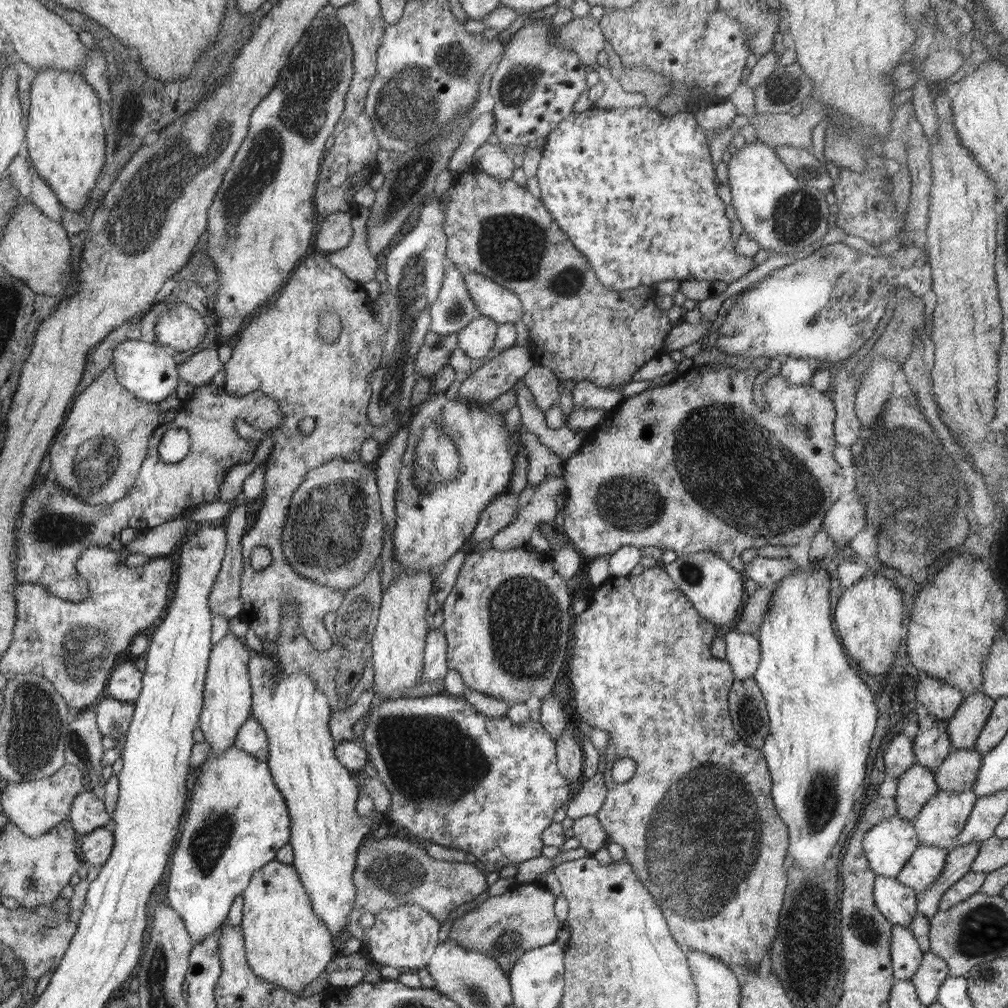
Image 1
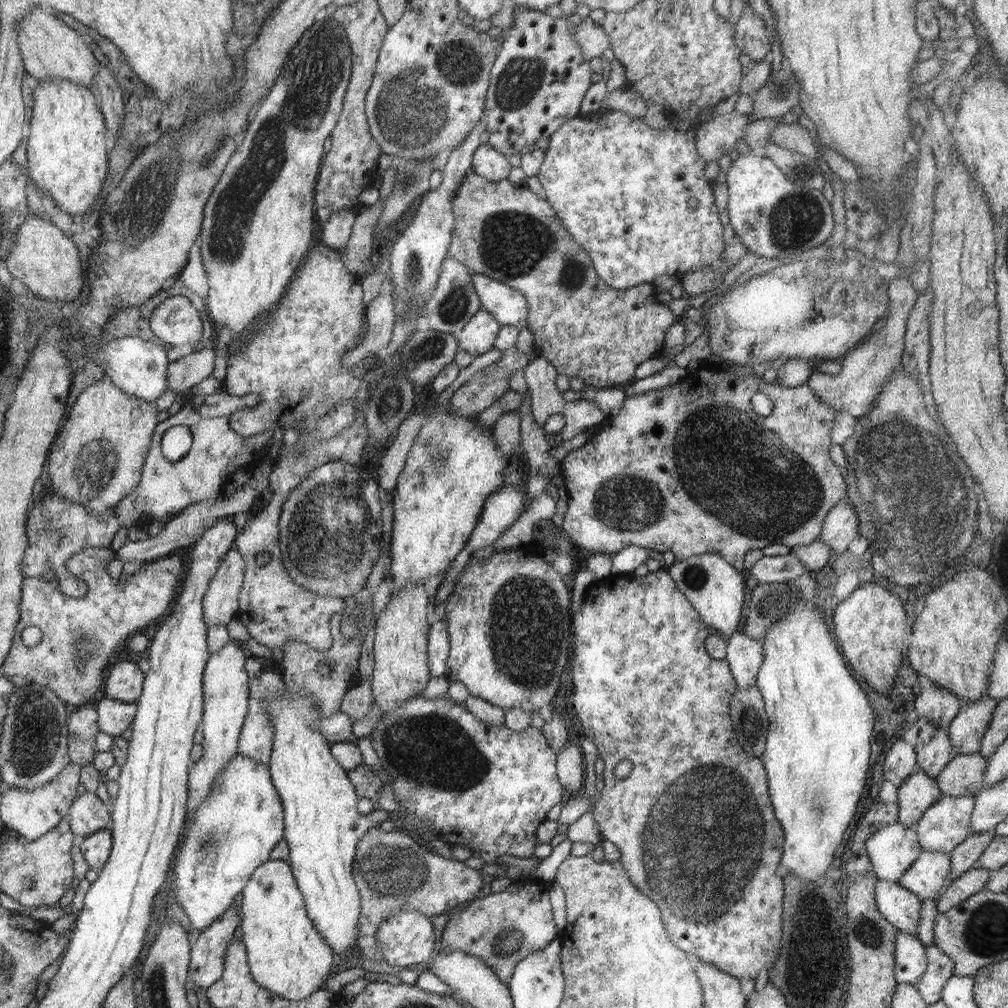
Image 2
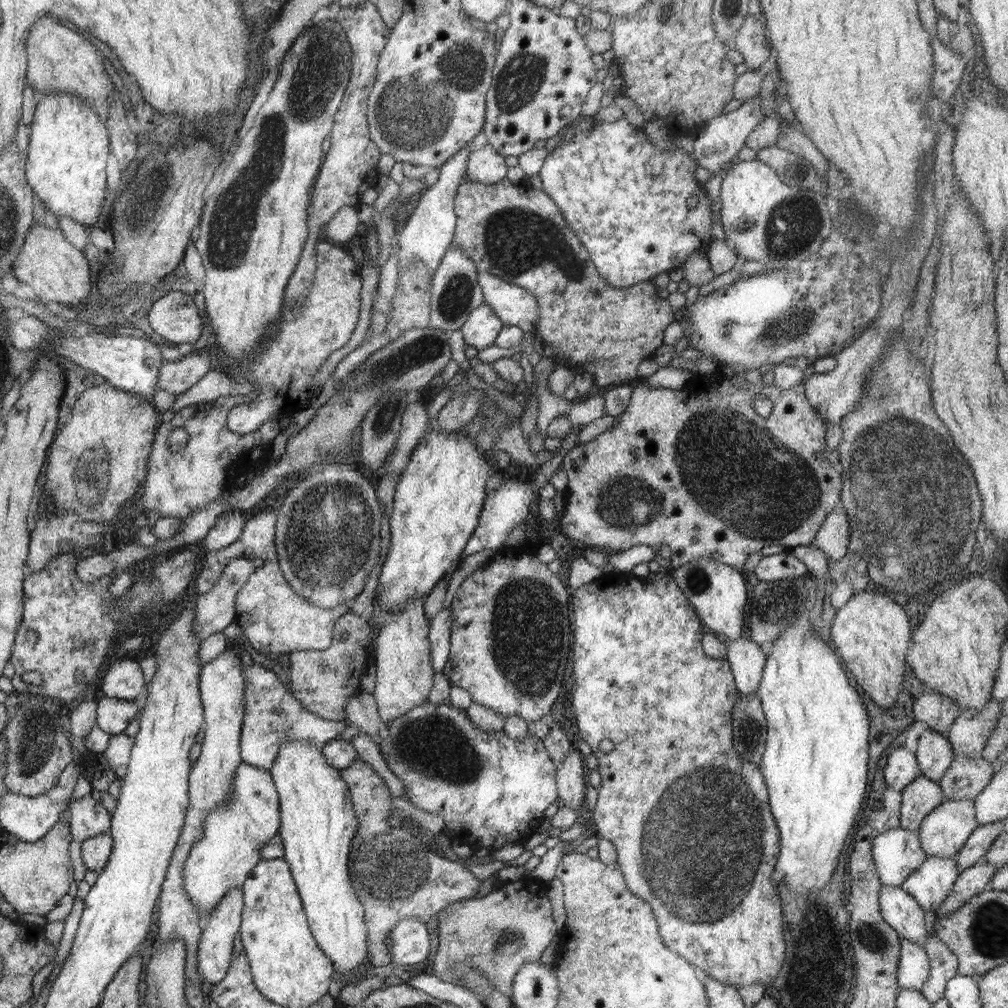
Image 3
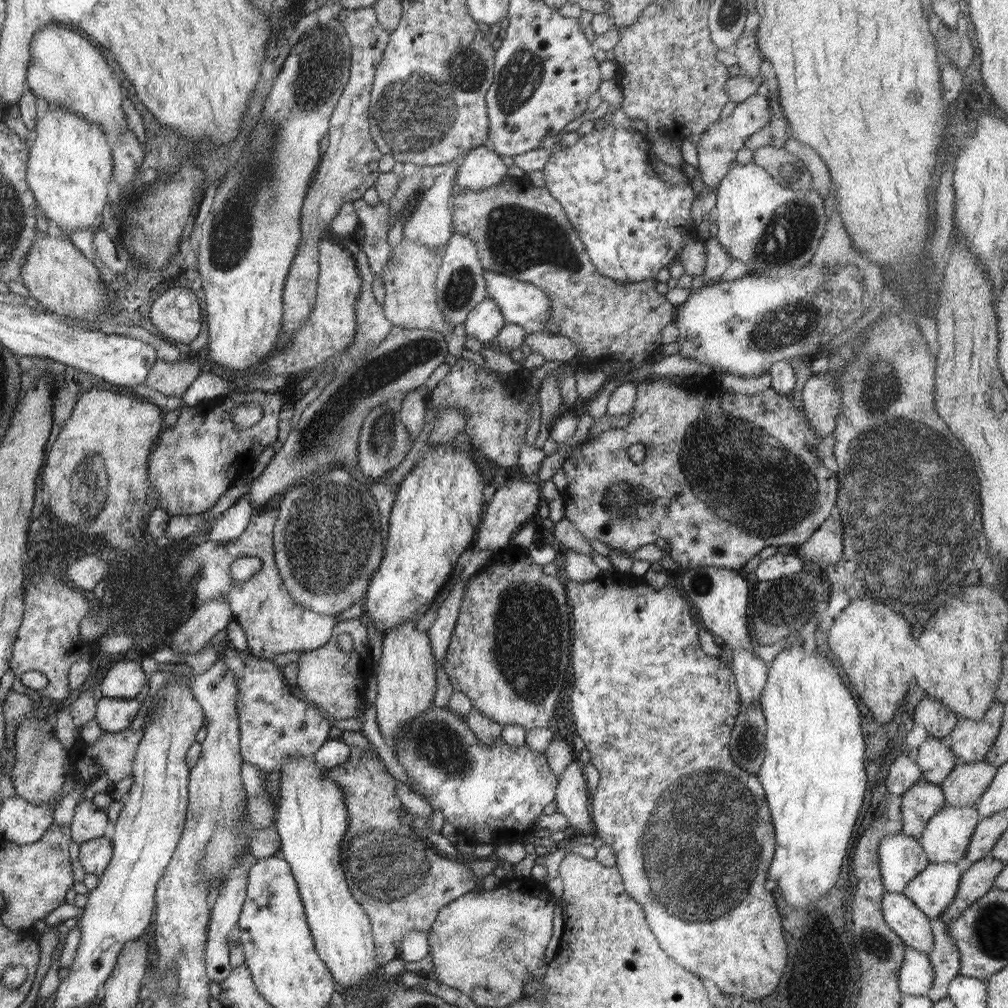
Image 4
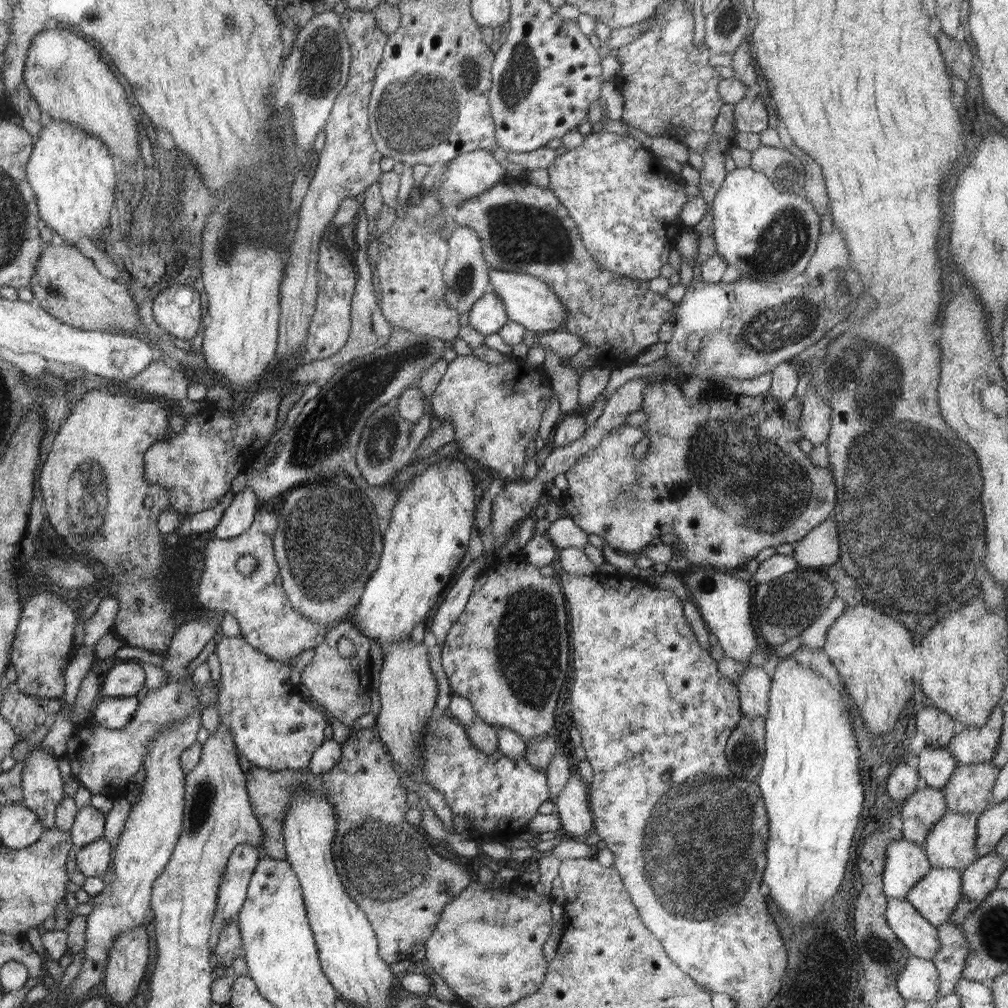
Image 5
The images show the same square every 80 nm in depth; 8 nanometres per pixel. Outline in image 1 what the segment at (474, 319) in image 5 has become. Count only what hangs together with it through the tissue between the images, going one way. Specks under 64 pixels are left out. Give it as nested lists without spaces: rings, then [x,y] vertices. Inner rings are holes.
[[[488,316],[472,320],[458,334],[458,348],[463,350],[476,363],[486,360],[494,352],[494,344],[498,324]]]

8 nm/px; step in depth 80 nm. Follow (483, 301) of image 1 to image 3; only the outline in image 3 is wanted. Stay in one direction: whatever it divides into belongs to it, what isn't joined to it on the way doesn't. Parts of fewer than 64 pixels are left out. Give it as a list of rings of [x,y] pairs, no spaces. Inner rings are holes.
[[[479,271],[477,277],[485,304],[494,310],[503,325],[516,326],[524,333],[534,333],[538,306],[530,291],[489,272]]]

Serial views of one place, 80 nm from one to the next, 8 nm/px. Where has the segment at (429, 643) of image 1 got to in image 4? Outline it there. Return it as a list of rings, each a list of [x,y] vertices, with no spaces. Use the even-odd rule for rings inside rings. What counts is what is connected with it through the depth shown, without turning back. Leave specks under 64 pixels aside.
[[[454,580],[452,590],[438,607],[434,624],[426,632],[431,640],[433,655],[441,665],[452,638],[453,628],[461,611],[461,602],[467,589],[466,582],[467,580]]]

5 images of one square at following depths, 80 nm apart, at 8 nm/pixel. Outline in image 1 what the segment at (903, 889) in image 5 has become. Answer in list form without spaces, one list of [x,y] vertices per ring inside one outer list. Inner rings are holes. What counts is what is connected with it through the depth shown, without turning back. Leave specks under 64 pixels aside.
[[[900,816],[890,817],[874,825],[864,835],[862,848],[870,868],[880,876],[897,878],[920,845],[912,821]]]

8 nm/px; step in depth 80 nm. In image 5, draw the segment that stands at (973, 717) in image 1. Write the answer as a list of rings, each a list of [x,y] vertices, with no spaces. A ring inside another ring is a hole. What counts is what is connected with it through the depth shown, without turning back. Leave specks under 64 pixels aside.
[[[999,704],[990,713],[986,724],[958,729],[946,748],[960,765],[990,763],[1001,742],[1002,727],[1003,710]]]

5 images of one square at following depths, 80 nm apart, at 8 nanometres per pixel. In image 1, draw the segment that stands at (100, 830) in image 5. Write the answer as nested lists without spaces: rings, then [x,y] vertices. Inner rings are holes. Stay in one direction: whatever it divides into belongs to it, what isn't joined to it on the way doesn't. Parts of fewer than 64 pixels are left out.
[[[92,791],[82,792],[73,800],[69,822],[83,835],[102,828],[110,820],[110,814],[104,808],[104,802],[92,794]]]

